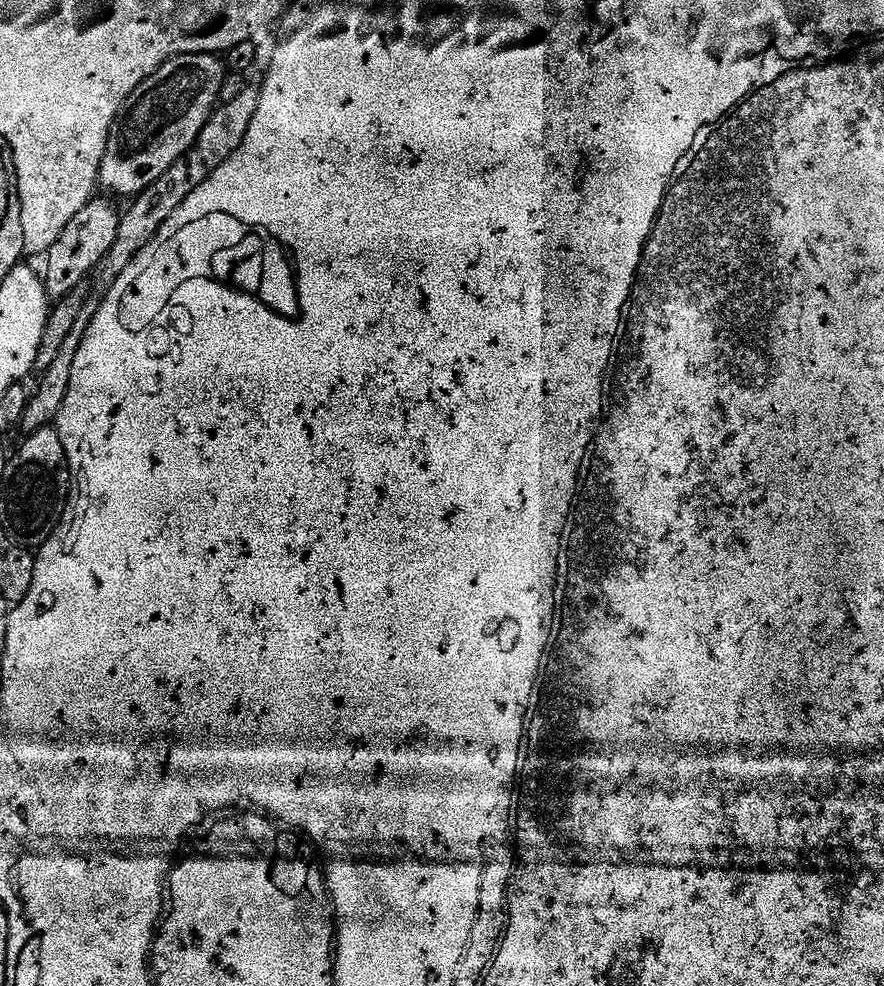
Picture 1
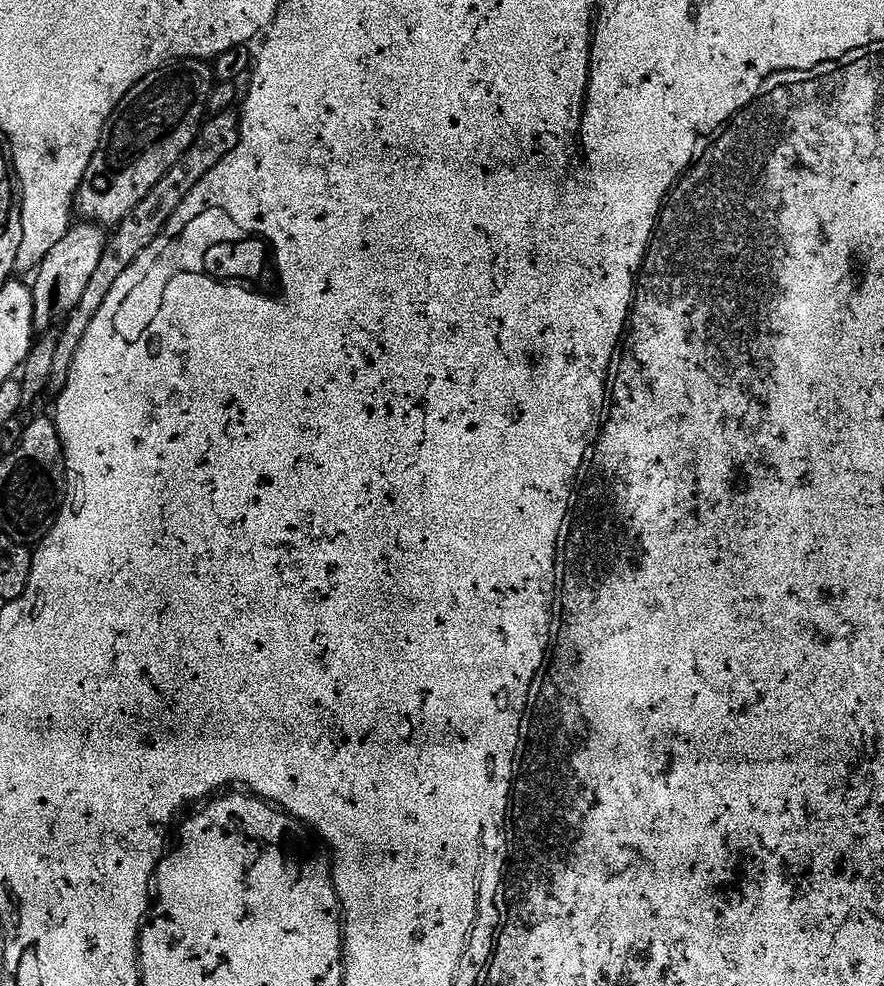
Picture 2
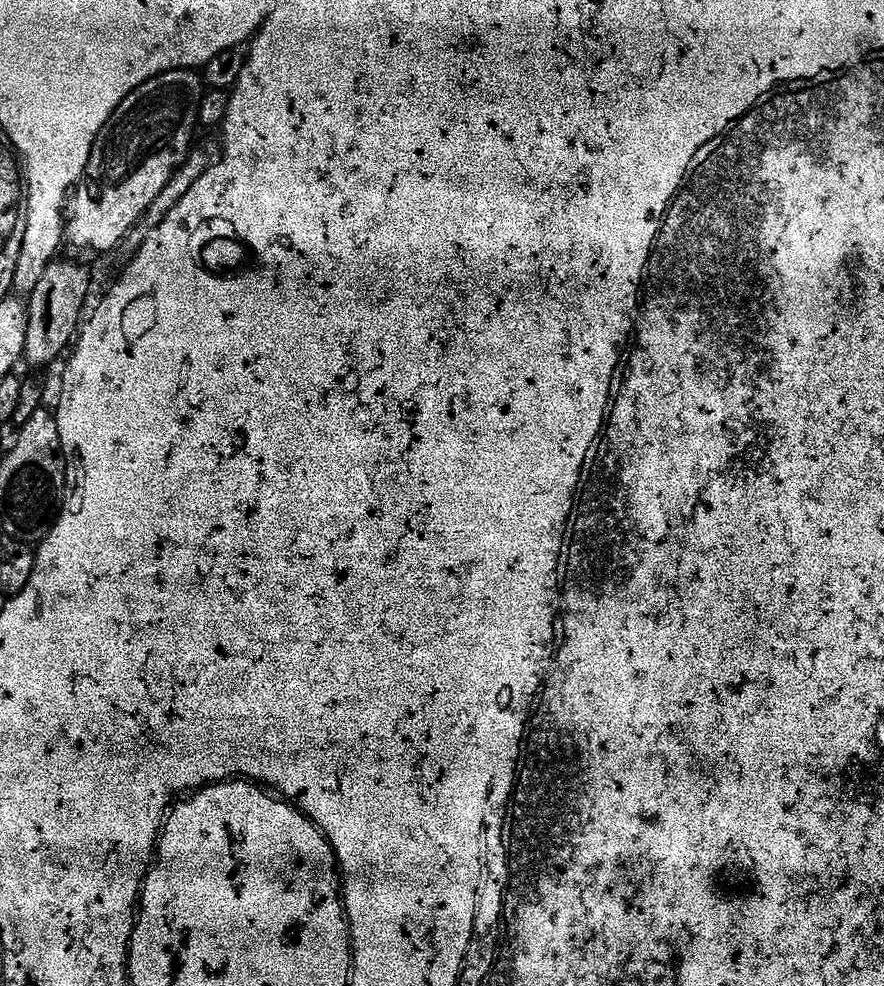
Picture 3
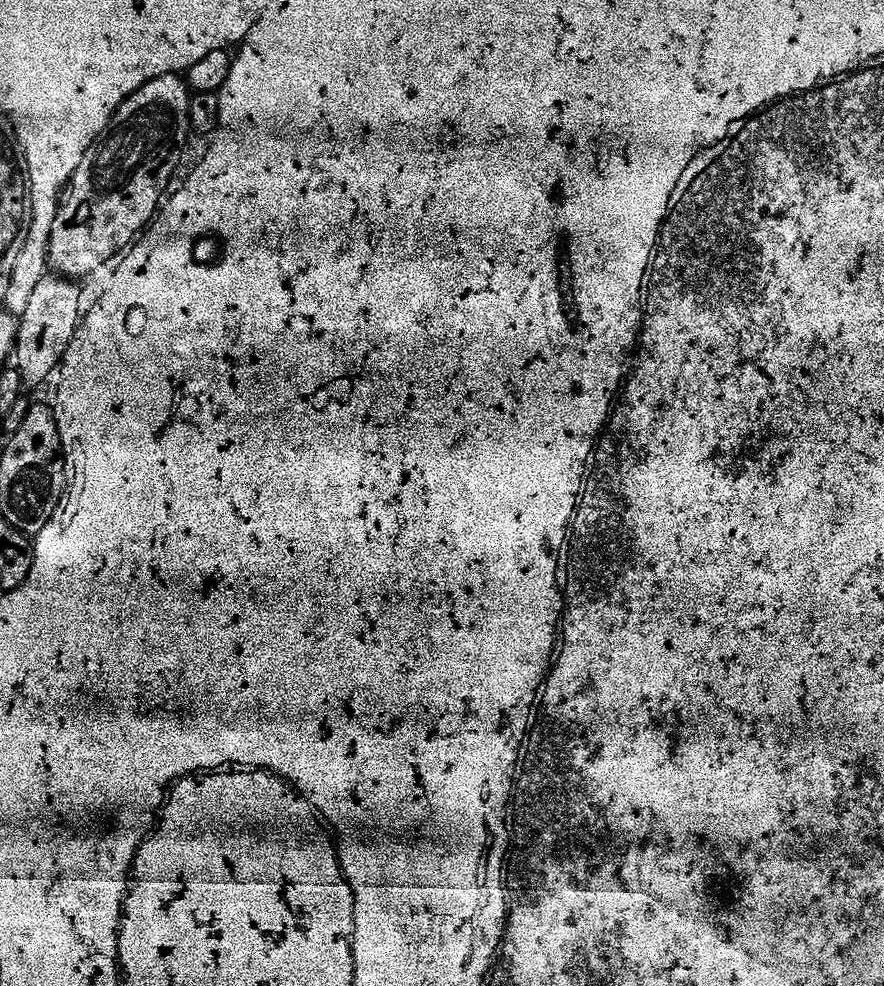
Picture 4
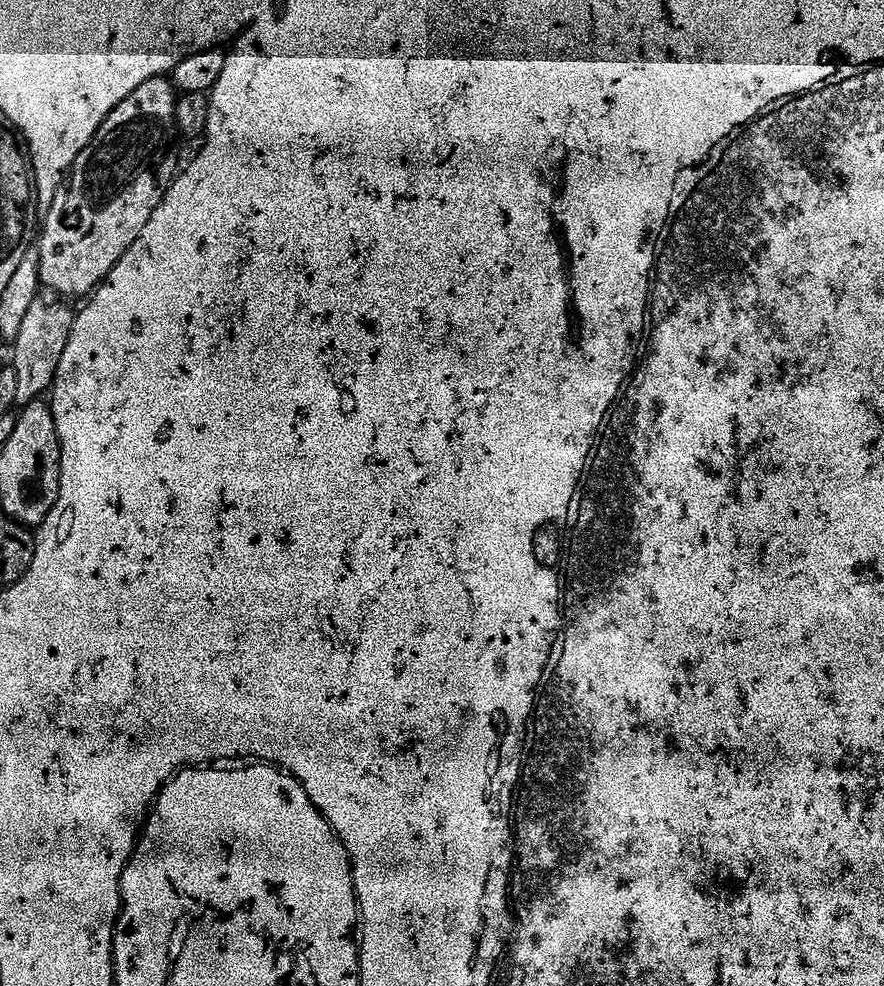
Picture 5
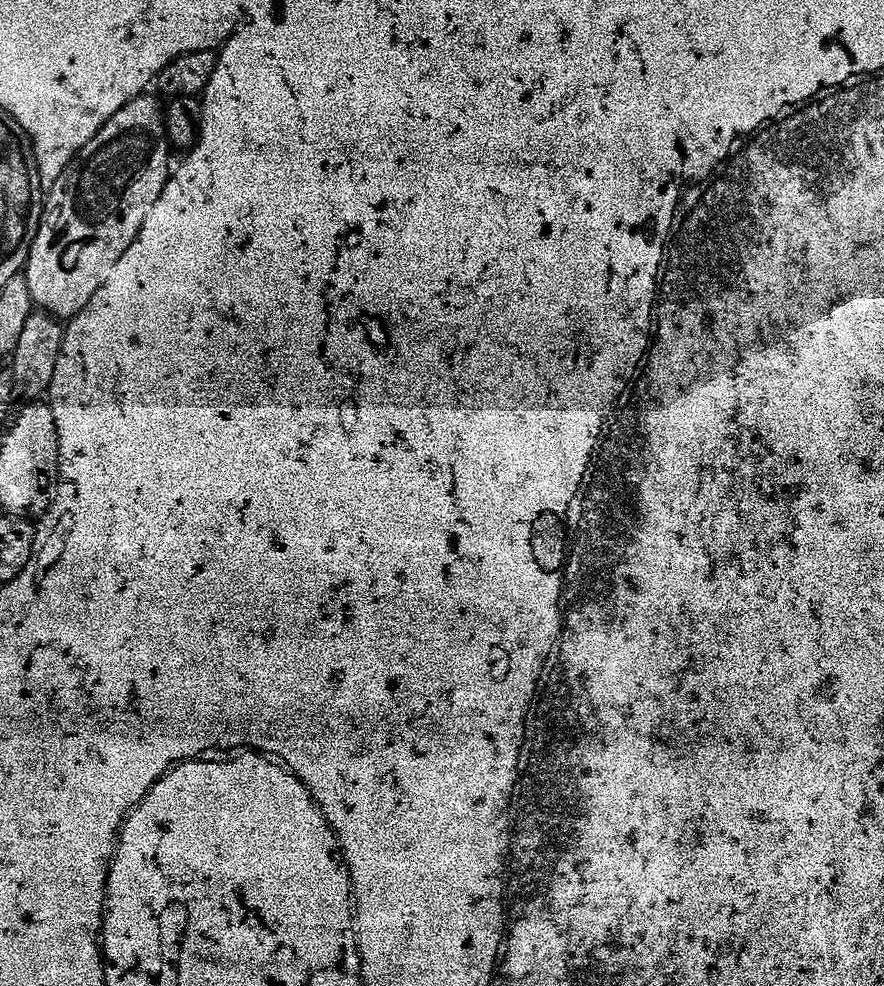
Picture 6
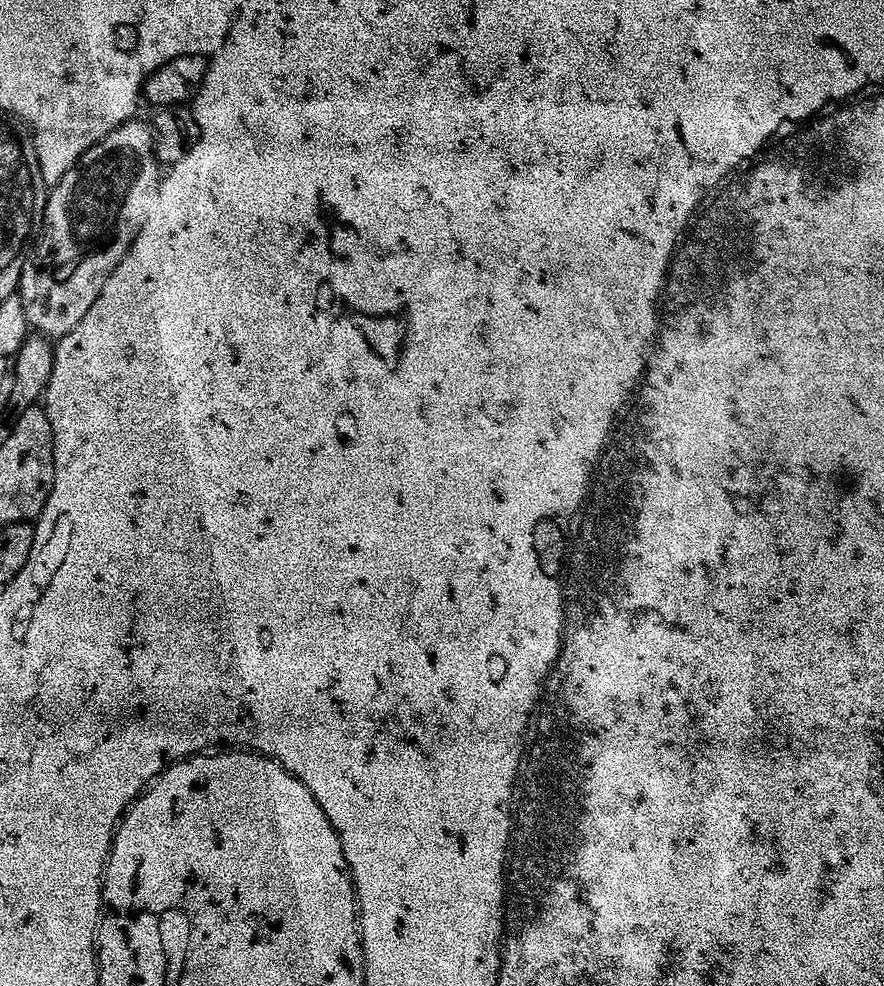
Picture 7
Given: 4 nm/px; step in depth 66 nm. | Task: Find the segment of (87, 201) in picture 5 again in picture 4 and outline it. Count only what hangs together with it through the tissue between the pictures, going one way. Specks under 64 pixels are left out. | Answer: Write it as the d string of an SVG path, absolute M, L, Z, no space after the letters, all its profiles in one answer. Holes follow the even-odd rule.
M171 72L146 82L120 103L104 133L92 143L90 150L86 150L86 158L82 158L78 170L72 176L70 187L63 193L60 209L50 230L48 263L53 273L67 278L79 278L98 271L103 264L111 265L153 223L169 191L168 183L184 156L188 132L193 131L190 122L192 98L187 79Z

